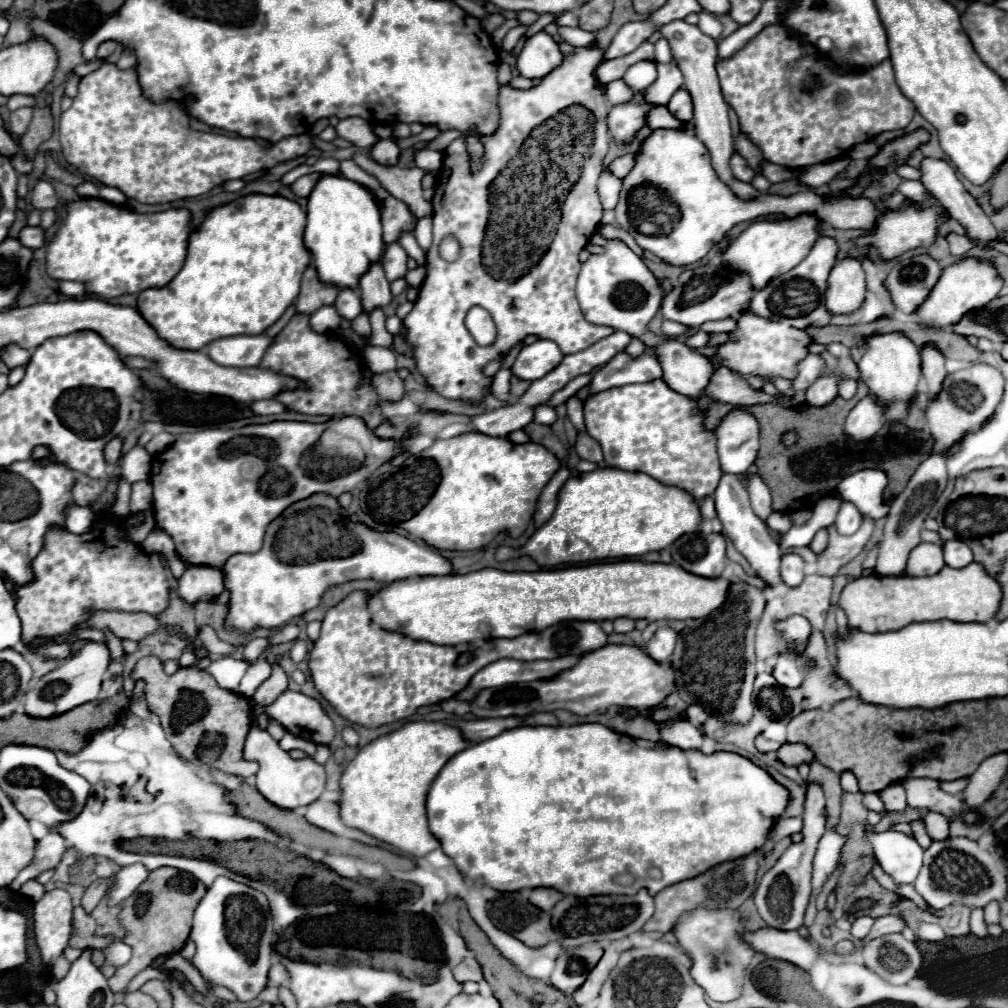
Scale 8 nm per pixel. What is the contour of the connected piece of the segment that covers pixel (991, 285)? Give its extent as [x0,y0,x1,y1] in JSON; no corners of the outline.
[917,256,1003,326]

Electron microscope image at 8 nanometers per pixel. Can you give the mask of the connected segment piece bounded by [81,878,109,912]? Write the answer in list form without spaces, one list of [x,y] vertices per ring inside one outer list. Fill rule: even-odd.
[[[107,878],[95,880],[95,882],[85,890],[85,896],[83,896],[81,906],[83,906],[87,912],[91,912],[91,910],[101,902],[101,898],[103,898],[105,892],[107,892],[107,888],[109,888],[109,880],[107,880]]]

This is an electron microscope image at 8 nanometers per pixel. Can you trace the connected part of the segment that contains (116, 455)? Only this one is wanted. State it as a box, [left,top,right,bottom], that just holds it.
[105,438,121,464]

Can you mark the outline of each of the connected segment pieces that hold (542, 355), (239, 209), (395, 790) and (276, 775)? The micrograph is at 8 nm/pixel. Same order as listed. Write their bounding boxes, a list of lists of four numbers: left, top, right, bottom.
[[511,340,563,380],[139,194,311,350],[339,720,471,856],[245,726,325,810]]

